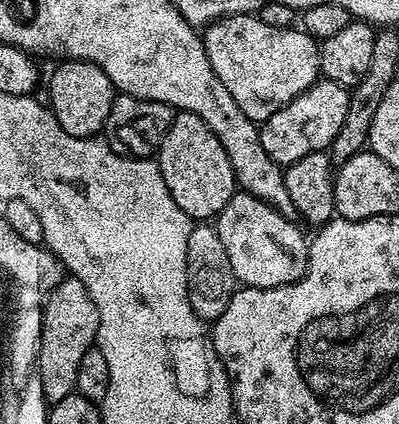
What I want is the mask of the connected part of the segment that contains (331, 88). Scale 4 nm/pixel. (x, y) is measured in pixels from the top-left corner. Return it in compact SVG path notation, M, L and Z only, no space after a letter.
M319 78L303 94L299 94L283 110L271 114L260 125L263 150L267 150L267 158L271 162L288 166L307 158L307 154L326 151L332 145L335 134L343 126L343 118L347 118L350 89L339 86L330 80Z

